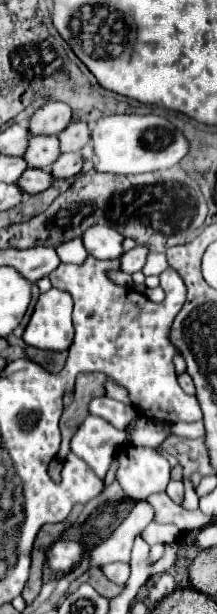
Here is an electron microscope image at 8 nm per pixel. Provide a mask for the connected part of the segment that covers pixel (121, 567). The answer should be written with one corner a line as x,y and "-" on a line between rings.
112,562
112,564
104,564
104,566
102,566
102,572
104,572
110,581
117,585
123,585
130,576
130,564
128,564
128,562

